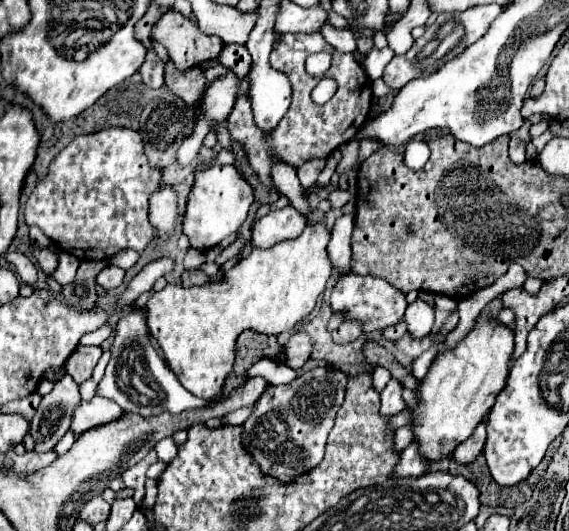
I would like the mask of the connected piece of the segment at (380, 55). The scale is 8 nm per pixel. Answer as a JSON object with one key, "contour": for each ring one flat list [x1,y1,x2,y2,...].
{"contour":[[382,48,382,50,372,50,372,52,368,52,368,54,364,56,364,62,362,62,368,78,370,78,370,80,382,78,384,66,392,60,392,56,394,56,394,52,392,52,390,48]]}

